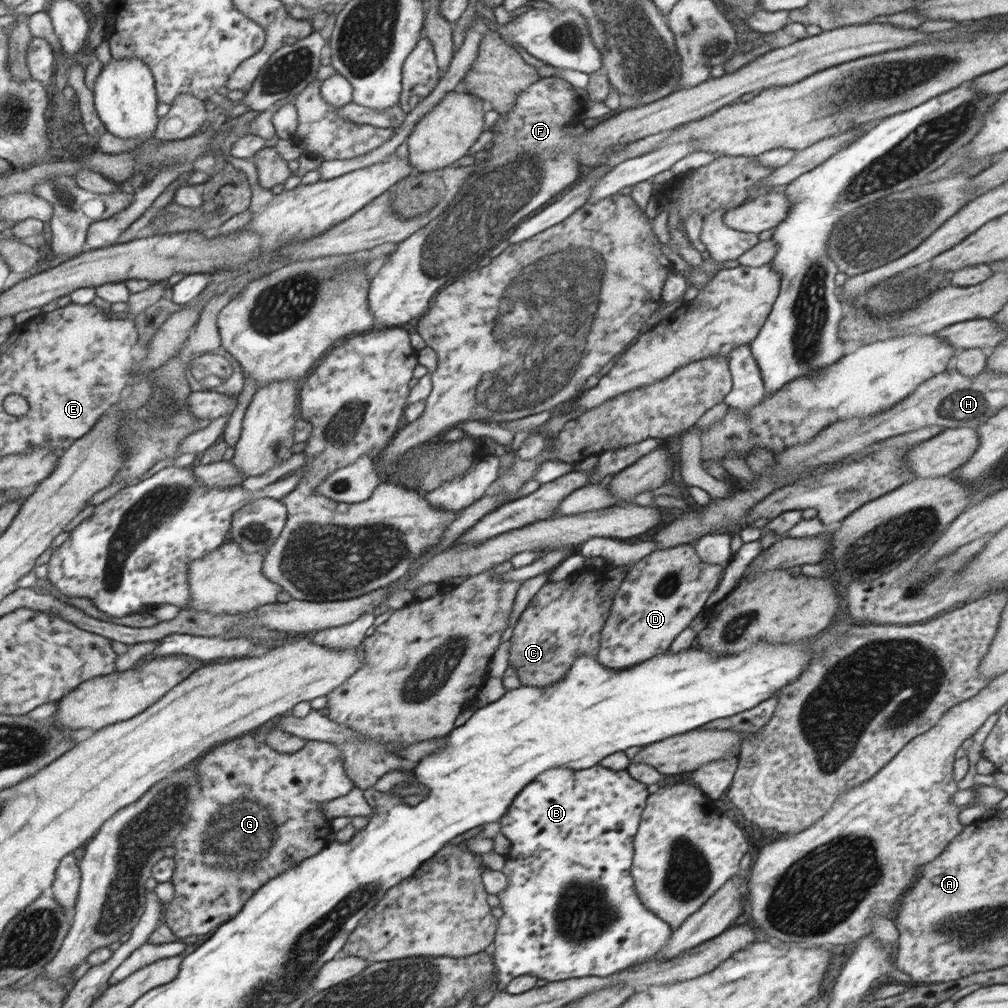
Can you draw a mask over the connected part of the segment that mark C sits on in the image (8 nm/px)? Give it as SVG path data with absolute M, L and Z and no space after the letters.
M582 566L563 581L549 580L520 615L509 640L509 664L517 670L522 686L548 687L565 678L573 662L581 656L596 656L601 630L608 620L610 600L601 597L605 572Z

